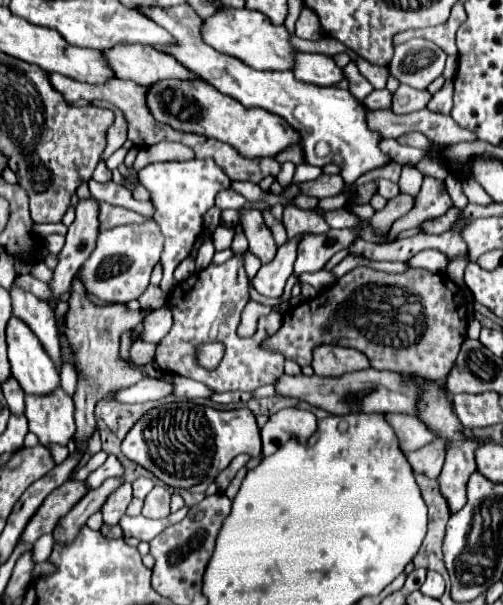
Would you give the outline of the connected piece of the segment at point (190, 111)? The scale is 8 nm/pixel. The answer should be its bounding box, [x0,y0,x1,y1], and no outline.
[145,80,299,158]

